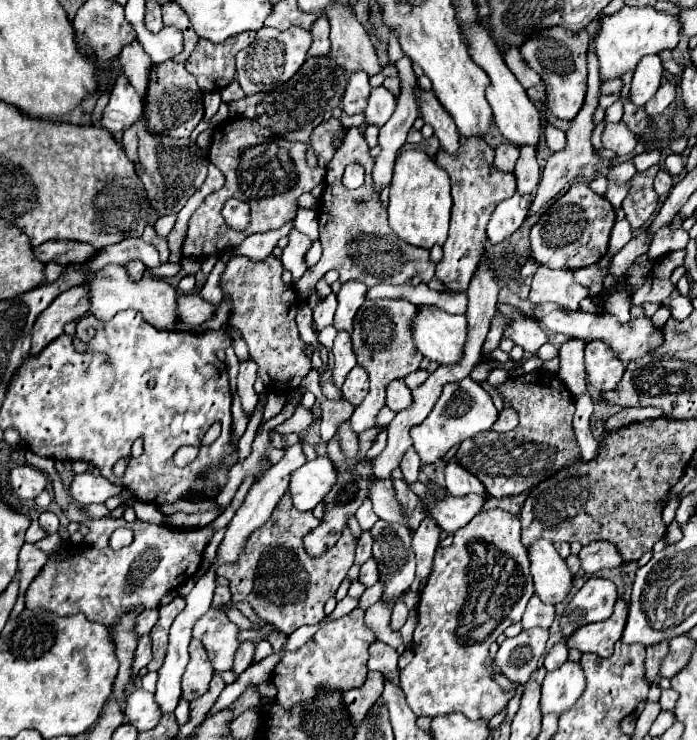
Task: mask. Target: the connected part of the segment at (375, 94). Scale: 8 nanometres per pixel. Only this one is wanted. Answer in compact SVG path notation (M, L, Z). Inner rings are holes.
M380 86L380 88L372 88L364 114L370 124L384 126L386 120L394 114L394 108L396 108L394 94L390 90L386 90L384 86Z

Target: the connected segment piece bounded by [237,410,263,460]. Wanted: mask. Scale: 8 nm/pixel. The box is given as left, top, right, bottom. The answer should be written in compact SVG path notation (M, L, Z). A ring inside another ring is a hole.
M255 410L248 425L245 433L241 437L238 442L238 460L243 460L248 457L251 453L251 444L254 441L256 436L256 430L258 429L261 420L262 420L263 412L259 410Z

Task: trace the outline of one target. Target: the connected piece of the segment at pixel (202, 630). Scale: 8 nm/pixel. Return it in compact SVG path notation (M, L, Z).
M210 608L196 624L194 624L194 638L198 638L208 654L208 660L216 672L232 670L238 642L240 628L232 624L224 612Z

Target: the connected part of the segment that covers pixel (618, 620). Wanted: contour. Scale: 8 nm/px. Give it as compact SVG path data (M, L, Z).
M618 598L614 604L614 614L608 620L586 624L566 640L568 650L578 648L580 652L594 652L600 658L608 658L612 654L616 640L620 640L622 636L626 616L628 616L628 604Z

